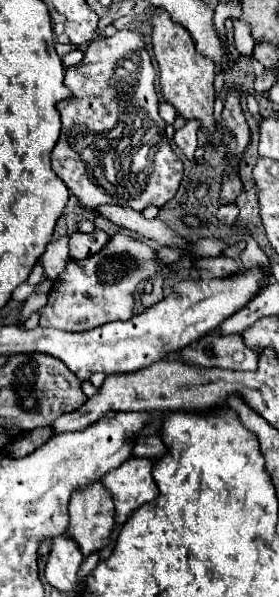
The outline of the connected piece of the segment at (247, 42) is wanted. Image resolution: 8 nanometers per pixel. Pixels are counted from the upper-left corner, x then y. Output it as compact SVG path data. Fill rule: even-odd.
M236 18L232 19L234 28L234 42L241 55L253 53L255 40L251 36L251 30L245 22L239 22Z

